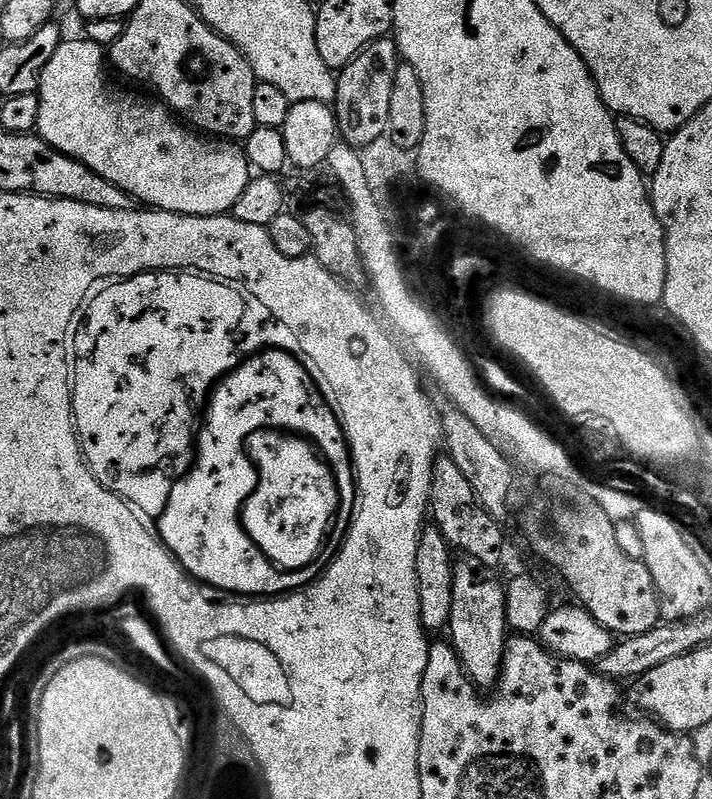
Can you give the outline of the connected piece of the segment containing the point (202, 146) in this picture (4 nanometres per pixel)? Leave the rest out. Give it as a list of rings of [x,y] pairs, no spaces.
[[[81,38],[81,40],[65,39],[58,46],[58,50],[54,50],[54,58],[50,58],[50,62],[46,62],[46,70],[40,76],[40,87],[38,89],[40,109],[38,110],[38,122],[36,123],[36,132],[40,139],[45,140],[54,150],[82,162],[90,170],[94,170],[94,174],[98,174],[102,178],[106,178],[106,182],[118,186],[118,190],[122,190],[127,196],[131,196],[133,201],[140,203],[141,200],[144,203],[141,205],[147,206],[149,209],[161,212],[177,212],[183,216],[222,216],[231,213],[232,208],[238,202],[238,198],[242,198],[242,190],[246,190],[250,179],[250,165],[245,149],[239,143],[231,140],[209,138],[207,135],[193,130],[187,123],[177,119],[172,109],[159,99],[139,100],[138,97],[131,96],[128,92],[108,92],[107,71],[109,72],[106,67],[105,45],[96,44],[87,38]]]

